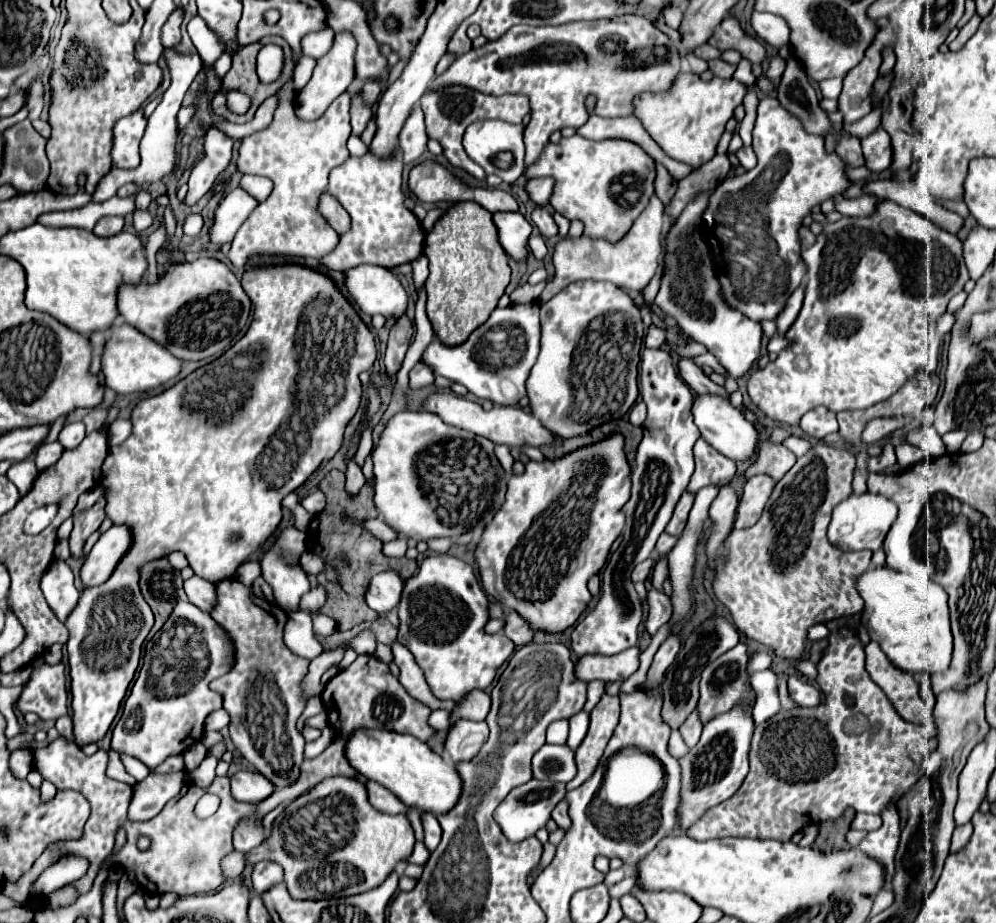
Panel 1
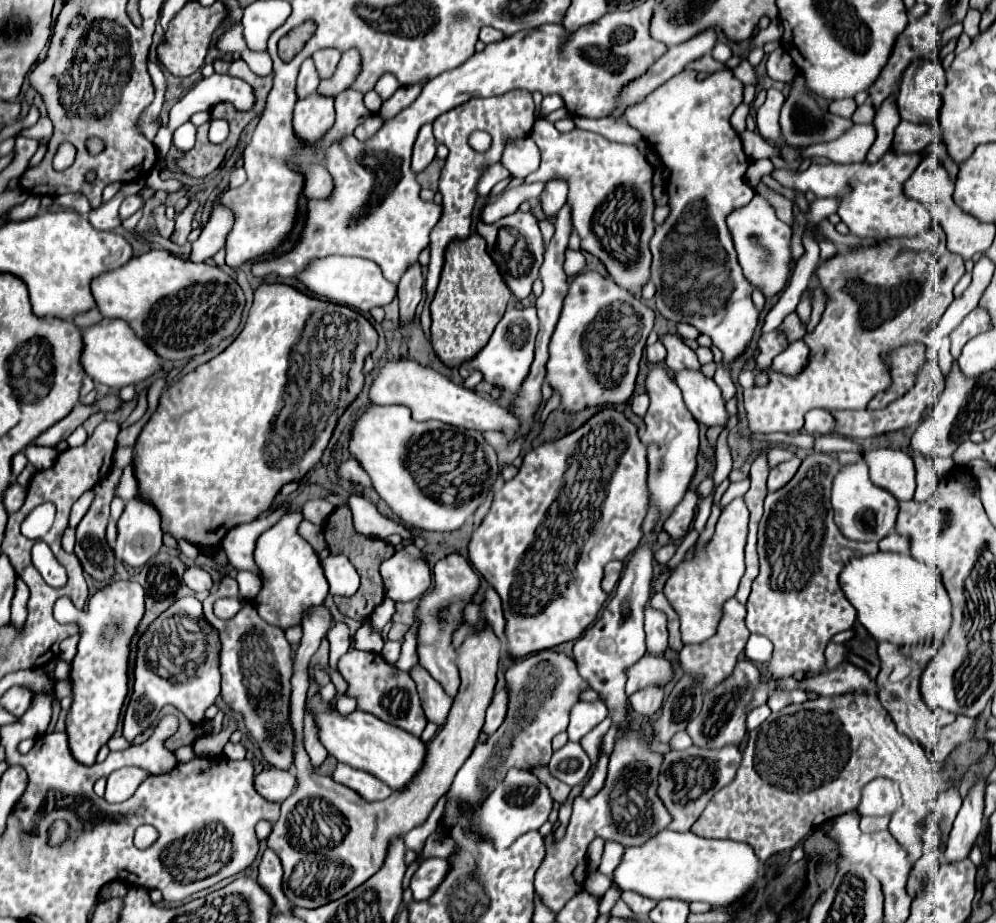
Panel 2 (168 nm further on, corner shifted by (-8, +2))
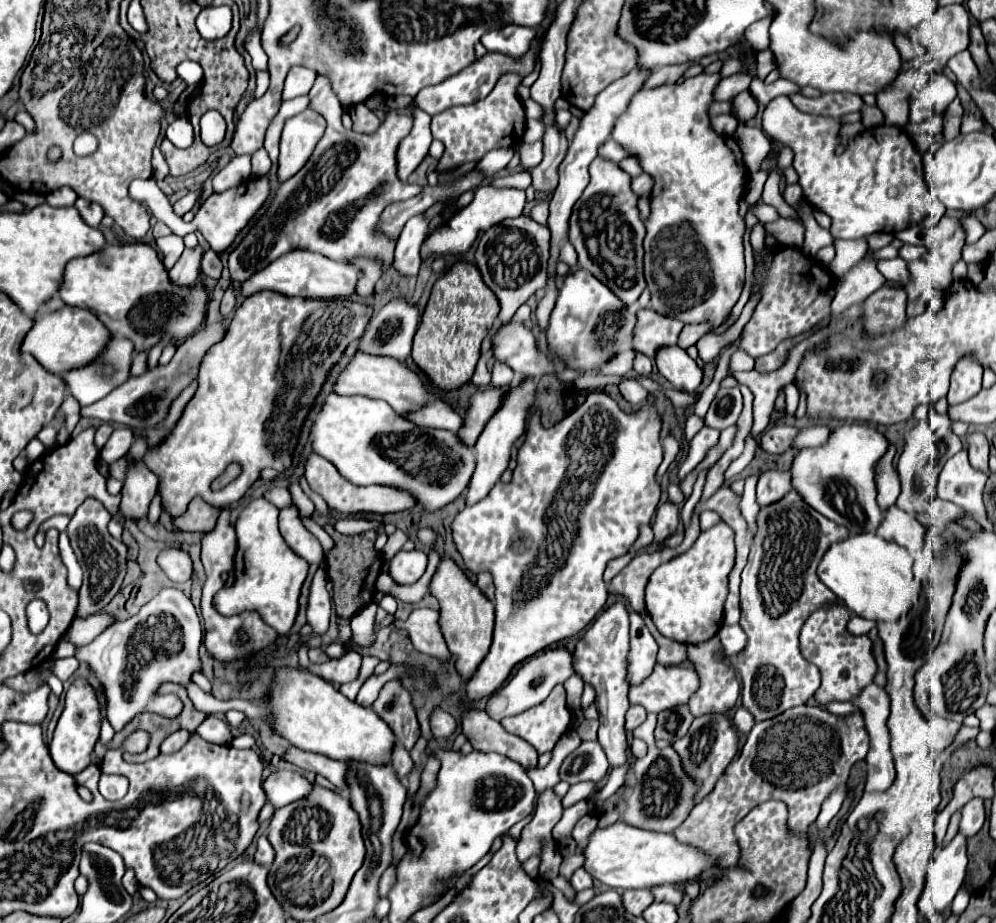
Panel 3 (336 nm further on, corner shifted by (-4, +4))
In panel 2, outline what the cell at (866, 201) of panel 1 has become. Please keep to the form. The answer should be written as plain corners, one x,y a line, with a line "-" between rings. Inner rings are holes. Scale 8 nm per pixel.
887,151
881,161
867,165
867,163
827,163
827,165
813,165
804,171
773,169
771,176
784,187
797,191
813,191
817,197
843,197
839,205
839,217
849,227
851,233
857,237
871,237
871,239
887,239
887,237
913,237
923,233
931,219
929,211
905,197
903,183
919,165
919,153
913,155
897,155

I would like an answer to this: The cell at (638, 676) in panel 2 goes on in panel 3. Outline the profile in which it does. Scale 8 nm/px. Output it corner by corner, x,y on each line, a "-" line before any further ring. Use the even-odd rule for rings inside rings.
655,665
651,677
629,689
629,701
631,705
643,705
647,711
661,713
677,705
687,705
697,689
699,675
691,665

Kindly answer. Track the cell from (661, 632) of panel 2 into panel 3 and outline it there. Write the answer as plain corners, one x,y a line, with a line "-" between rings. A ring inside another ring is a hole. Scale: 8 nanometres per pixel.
639,613
629,615
629,655
627,655
627,683
639,685
655,667
657,643
649,629
645,627

